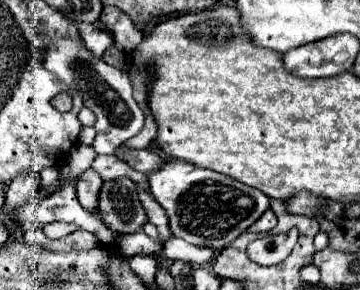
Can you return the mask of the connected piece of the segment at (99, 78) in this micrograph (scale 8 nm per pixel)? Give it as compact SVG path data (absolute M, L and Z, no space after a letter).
M55 38L45 50L43 50L43 66L55 74L61 82L67 84L69 90L81 92L83 104L93 110L97 116L95 130L97 136L93 140L93 148L97 154L115 154L115 150L135 136L145 122L145 114L139 108L139 104L133 98L133 86L129 80L129 74L123 70L117 70L97 58L83 40L75 38Z

